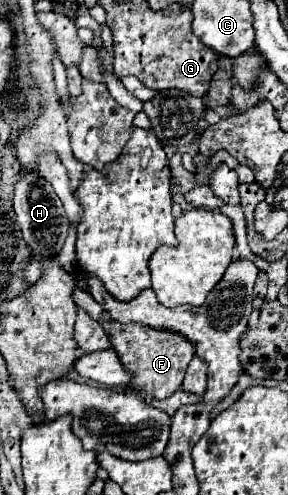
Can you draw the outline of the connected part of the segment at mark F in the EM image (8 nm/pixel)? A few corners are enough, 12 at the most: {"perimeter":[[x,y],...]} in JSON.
{"perimeter":[[104,322],[132,388],[164,400],[194,356],[180,334]]}

